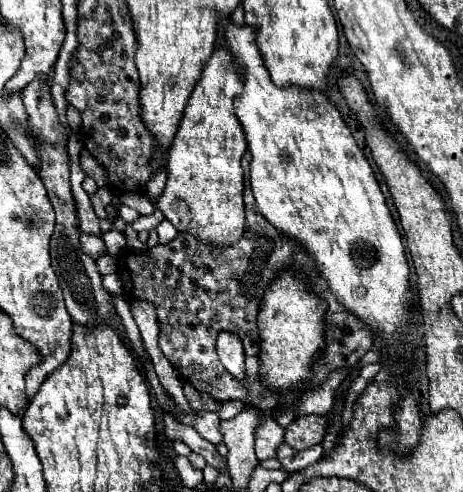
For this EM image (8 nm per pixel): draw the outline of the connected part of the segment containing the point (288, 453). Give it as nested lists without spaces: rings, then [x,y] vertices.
[[[280,443],[276,457],[282,463],[282,469],[286,469],[288,473],[294,473],[300,469],[306,469],[308,465],[314,465],[320,459],[320,451],[322,451],[322,445],[298,451],[298,449],[288,447],[286,443]]]

